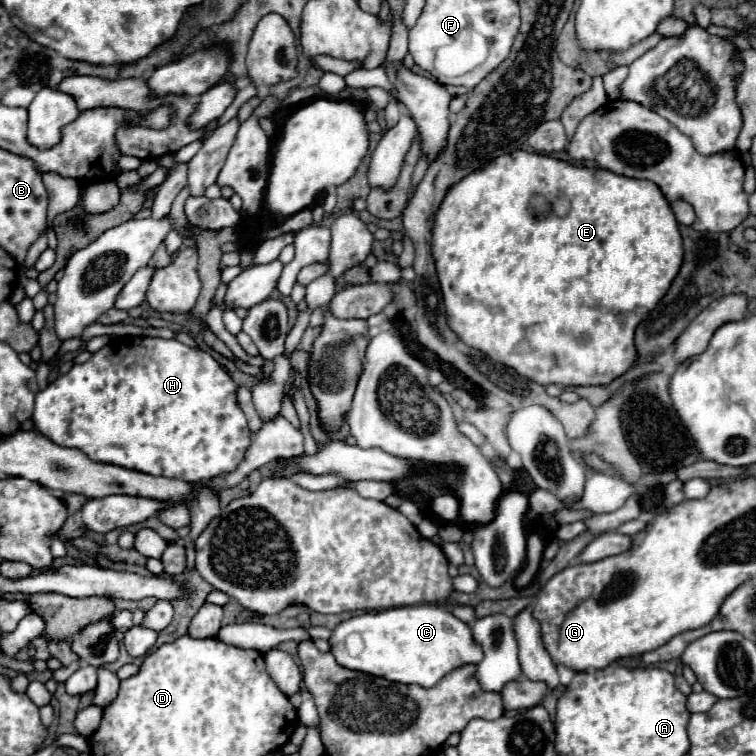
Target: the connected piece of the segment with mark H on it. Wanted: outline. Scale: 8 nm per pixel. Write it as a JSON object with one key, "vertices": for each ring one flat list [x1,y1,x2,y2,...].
{"vertices":[[122,337,118,339,118,349,116,345,106,345,104,349,96,351,86,363,82,365,74,365,66,375,60,375,56,381,52,381,44,391,40,391,36,395,36,409,32,415,32,423,34,427,48,437,50,441,62,445,62,447,72,447,72,449,80,449,84,455,88,455,94,461,100,463,114,463,126,469,136,469,148,475,162,475,162,477,174,477,174,479,182,479,188,483,196,483,202,479,212,479,216,475,228,473,232,471,246,453,246,447,250,445,250,435,252,431,248,429,246,423,246,415,238,405,238,397,236,397,236,383,230,379,230,375,220,367,220,363,206,351,198,349,198,347,188,347,176,339,156,339,156,337]]}

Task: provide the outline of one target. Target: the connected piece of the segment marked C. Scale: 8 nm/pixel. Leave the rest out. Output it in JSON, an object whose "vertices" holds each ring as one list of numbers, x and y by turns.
{"vertices":[[414,605,414,607,396,607,396,609,386,609,386,611,378,611,378,613,362,613,356,617,350,617,342,623,338,623,338,627,332,629,332,635,328,639,330,643,330,653,334,655,334,659,352,671,362,671,368,675,376,675,376,677,384,677,388,681,396,681,396,683,418,683,422,687,432,687,436,685,448,671,462,667,466,663,480,663,484,653,480,649,480,645,474,643,472,639,472,631,466,623,462,623,460,619,456,619,450,611,438,607,438,605]]}

